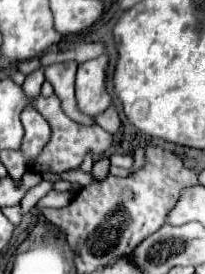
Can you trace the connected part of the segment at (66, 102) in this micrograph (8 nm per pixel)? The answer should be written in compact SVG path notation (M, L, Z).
M62 63L62 65L46 67L46 79L52 83L54 93L60 97L66 115L70 115L74 121L82 125L92 125L94 121L90 121L90 117L82 117L82 113L78 113L76 109L74 75L76 75L76 63Z

